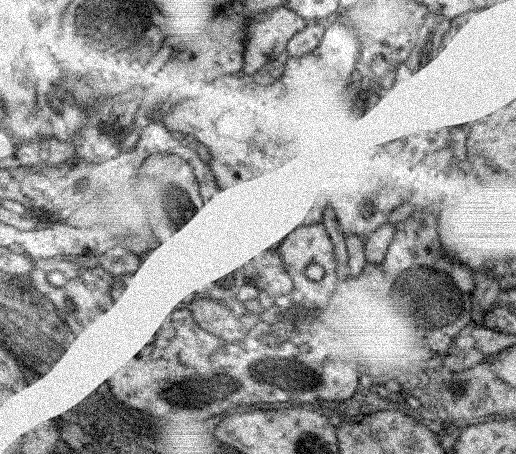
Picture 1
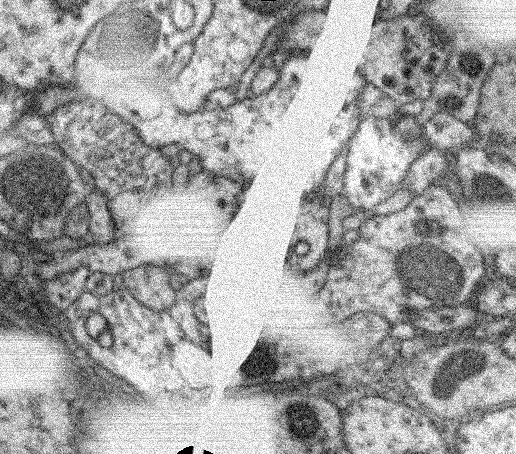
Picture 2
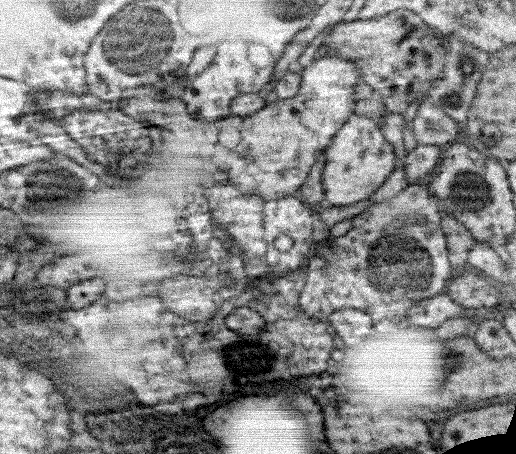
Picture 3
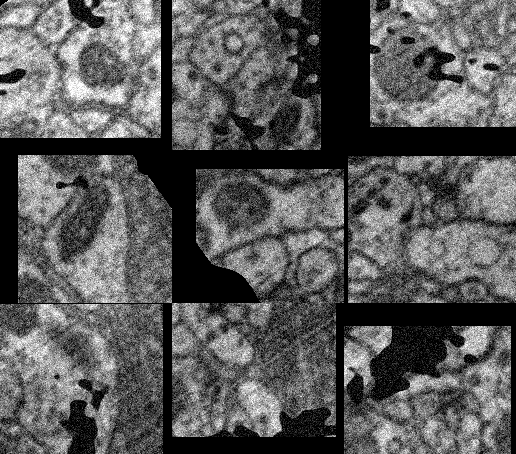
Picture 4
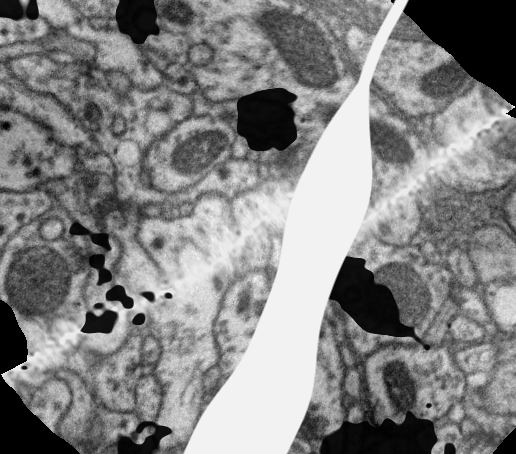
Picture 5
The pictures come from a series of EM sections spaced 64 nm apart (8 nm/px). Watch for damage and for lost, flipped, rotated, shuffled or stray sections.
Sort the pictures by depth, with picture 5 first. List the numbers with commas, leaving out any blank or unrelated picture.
5, 1, 4, 3, 2

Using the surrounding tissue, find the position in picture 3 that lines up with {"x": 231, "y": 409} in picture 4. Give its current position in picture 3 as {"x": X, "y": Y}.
{"x": 6, "y": 234}

